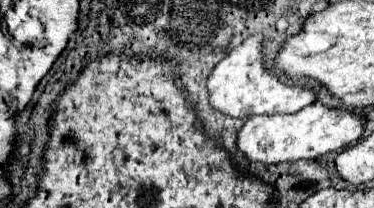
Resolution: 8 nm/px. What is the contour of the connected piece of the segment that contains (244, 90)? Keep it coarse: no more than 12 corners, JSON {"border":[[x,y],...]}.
{"border":[[263,34],[221,60],[211,106],[233,118],[293,114],[315,102],[265,68]]}

